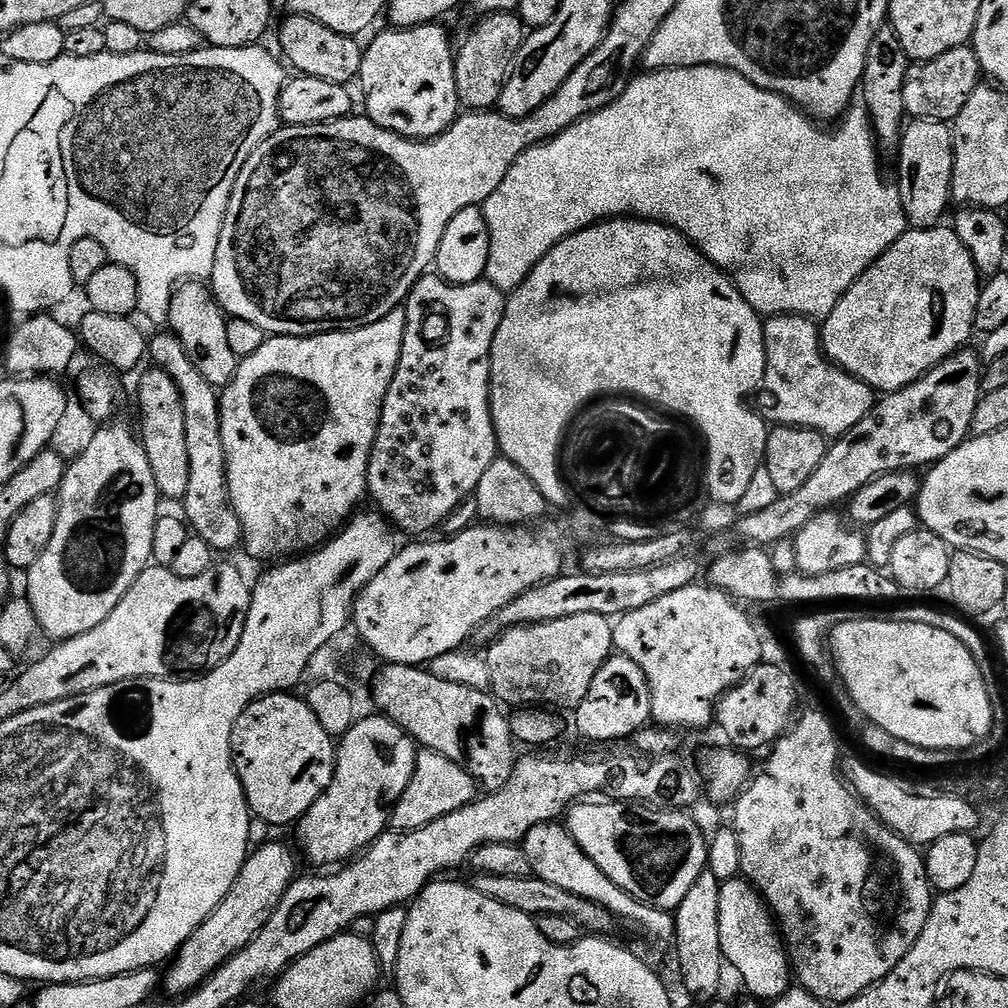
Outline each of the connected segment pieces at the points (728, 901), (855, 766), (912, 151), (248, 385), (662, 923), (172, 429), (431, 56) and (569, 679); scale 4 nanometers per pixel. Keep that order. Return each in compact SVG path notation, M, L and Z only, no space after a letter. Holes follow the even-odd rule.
M743 878L725 880L718 898L718 934L724 959L748 987L747 995L760 1002L777 1000L790 987L790 961L774 917L759 892Z
M845 759L842 775L853 792L864 801L864 805L892 832L897 832L904 841L913 846L927 846L946 838L946 834L959 832L975 833L980 824L981 809L951 794L944 796L919 796L903 788L896 780L867 768L860 760ZM921 844L921 845L920 845Z
M912 120L900 138L900 201L912 228L935 228L941 223L944 211L950 205L952 194L952 131L947 123L939 120Z
M398 307L390 314L386 314L386 318L370 326L362 326L358 330L323 332L320 336L272 336L265 339L264 344L258 346L258 350L254 350L254 354L243 357L237 363L234 378L219 393L220 438L224 451L224 469L228 479L228 502L236 511L240 523L243 551L248 551L250 555L257 556L260 560L276 562L281 558L292 558L297 554L315 550L327 544L363 505L360 503L368 496L368 463L374 438L378 434L382 402L386 398L386 390L390 390L390 382L400 361L405 326L406 314L403 307Z
M553 822L534 826L534 830L524 835L522 847L526 858L530 858L532 876L535 879L551 882L552 885L558 886L558 890L570 890L570 894L578 894L578 898L586 898L602 906L617 921L629 920L630 923L637 924L644 931L645 938L660 948L671 949L673 947L676 939L675 915L638 902L638 898L614 886L614 882L610 882L610 878L606 878L606 874L602 874L602 870L598 870L594 862L590 862L588 855L574 842L563 823Z
M153 367L140 380L140 428L138 436L146 450L146 458L150 458L150 470L154 470L154 482L158 486L161 497L165 501L183 501L186 486L190 486L190 458L186 458L186 420L182 418L182 402L178 388L161 368Z
M439 23L417 28L393 28L380 32L363 49L358 85L364 91L364 108L368 119L408 140L432 140L440 136L456 117L462 105L456 89L456 58L454 44L448 41L448 32Z
M574 614L571 618L558 618L558 622L542 622L541 624L523 624L521 628L508 628L502 635L497 636L491 644L487 645L486 652L488 656L483 657L484 665L488 668L489 682L488 688L493 696L501 705L509 706L513 709L527 709L531 706L533 709L549 709L561 710L560 708L568 708L574 710L582 702L582 698L586 698L586 690L590 690L590 682L594 682L594 674L598 674L598 670L602 670L602 666L608 661L608 657L613 655L612 647L612 625L613 621L602 614Z

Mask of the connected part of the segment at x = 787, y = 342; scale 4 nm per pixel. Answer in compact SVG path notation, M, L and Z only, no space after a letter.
M770 316L764 320L764 345L766 346L766 370L764 371L763 391L768 391L774 399L762 409L762 415L769 425L779 426L782 428L809 428L814 432L820 432L825 438L839 438L846 435L850 430L854 430L854 426L858 426L858 422L862 422L862 418L866 418L866 414L870 414L870 410L878 402L877 393L866 382L862 382L858 378L854 378L849 372L844 372L838 365L833 364L827 356L824 355L824 347L820 344L820 328L817 321L808 319L807 316Z

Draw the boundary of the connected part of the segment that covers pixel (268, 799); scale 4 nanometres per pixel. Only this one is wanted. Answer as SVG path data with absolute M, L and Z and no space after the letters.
M274 692L255 700L234 722L232 731L232 765L242 782L242 790L248 799L248 809L253 817L269 826L275 824L295 825L322 798L324 791L336 773L336 750L334 737L322 730L318 718L310 710L307 699L300 700L296 694Z

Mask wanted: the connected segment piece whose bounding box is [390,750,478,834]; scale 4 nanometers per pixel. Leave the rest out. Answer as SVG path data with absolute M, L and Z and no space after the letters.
M427 750L417 751L410 786L406 786L406 790L400 795L400 801L390 812L391 831L399 834L430 826L430 822L446 814L454 814L454 810L473 803L477 796L478 785L470 774L466 774L466 770L462 770L462 766L450 762L450 758L442 758L442 754Z

